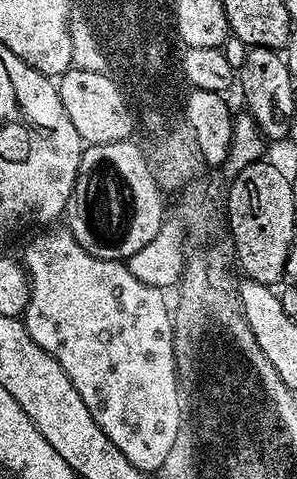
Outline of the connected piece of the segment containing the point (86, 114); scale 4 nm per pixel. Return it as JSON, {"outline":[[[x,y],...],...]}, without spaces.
{"outline":[[[72,66],[70,71],[64,71],[58,76],[57,86],[61,105],[65,105],[65,113],[69,113],[69,121],[73,121],[73,129],[83,139],[84,144],[99,144],[121,142],[132,138],[131,130],[137,127],[137,119],[131,116],[131,111],[127,108],[127,103],[123,100],[123,91],[110,79],[110,74],[104,72],[90,72],[87,69]]]}

